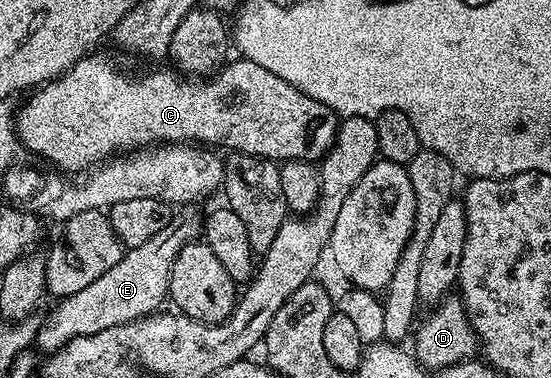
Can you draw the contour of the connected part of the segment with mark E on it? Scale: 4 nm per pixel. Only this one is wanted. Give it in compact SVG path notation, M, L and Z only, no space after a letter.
M174 219L168 227L164 227L164 231L160 231L160 235L152 235L148 243L140 243L140 247L135 249L126 249L116 267L104 271L100 279L88 283L88 287L76 291L76 295L63 297L55 304L58 306L50 322L37 330L37 348L52 354L77 337L96 335L100 331L108 331L108 327L120 327L129 321L139 321L142 317L159 312L165 306L162 304L168 301L172 263L178 252L195 237L196 233L188 222Z

